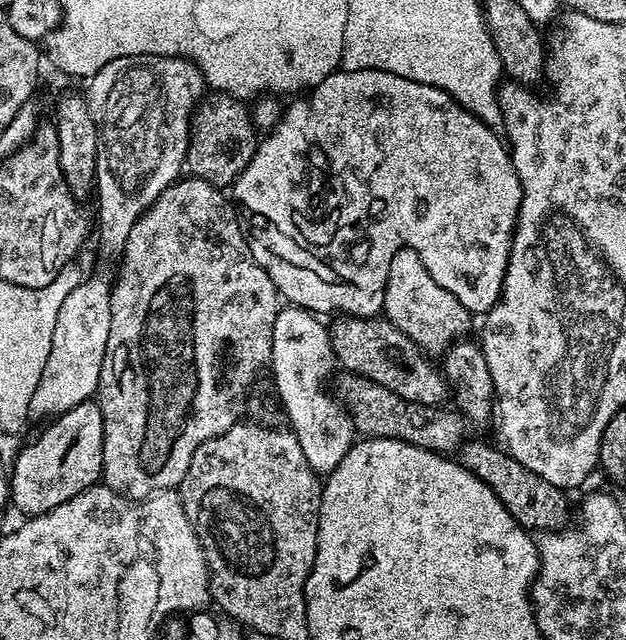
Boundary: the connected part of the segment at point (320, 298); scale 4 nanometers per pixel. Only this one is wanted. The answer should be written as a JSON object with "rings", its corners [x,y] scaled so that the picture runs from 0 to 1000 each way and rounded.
{"rings":[[[607,108],[529,111],[527,119],[494,139],[492,147],[465,156],[470,158],[455,164],[444,195],[430,202],[420,211],[425,213],[420,219],[417,214],[411,220],[406,245],[371,289],[371,313],[390,352],[393,383],[404,394],[409,409],[444,447],[446,464],[457,467],[458,463],[457,469],[465,477],[494,483],[503,491],[516,491],[526,481],[546,481],[543,488],[548,495],[602,495],[613,478],[610,453],[620,441],[626,403],[641,388],[657,388],[665,391],[671,409],[677,409],[693,439],[709,447],[709,453],[727,463],[735,478],[741,478],[752,491],[775,491],[786,478],[792,478],[805,447],[805,428],[812,422],[821,355],[834,314],[831,278],[815,250],[804,214],[767,191],[767,184],[752,178],[740,163],[730,163],[709,141]]]}

